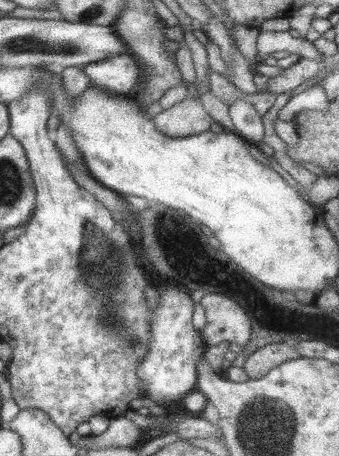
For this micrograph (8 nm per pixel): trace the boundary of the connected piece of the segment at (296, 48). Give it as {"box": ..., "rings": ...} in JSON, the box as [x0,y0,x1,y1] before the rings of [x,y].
{"box":[256,31,322,60],"rings":[[[260,31],[256,41],[257,54],[271,55],[276,52],[296,54],[300,58],[320,60],[322,54],[313,43],[300,37],[292,37],[289,31]]]}

